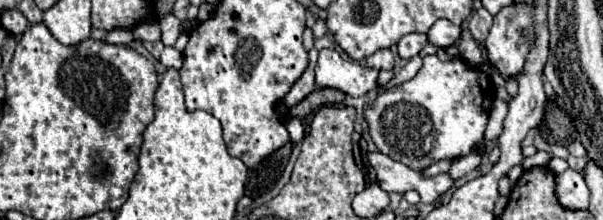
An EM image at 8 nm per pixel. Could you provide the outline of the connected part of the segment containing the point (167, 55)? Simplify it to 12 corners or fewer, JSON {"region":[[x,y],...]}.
{"region":[[164,48],[160,60],[166,68],[180,70],[182,54]]}

